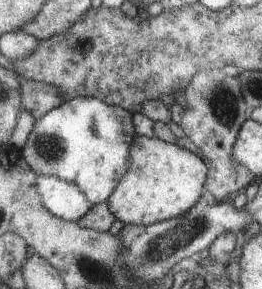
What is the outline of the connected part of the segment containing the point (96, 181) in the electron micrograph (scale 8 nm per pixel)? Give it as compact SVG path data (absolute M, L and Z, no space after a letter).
M77 97L62 102L46 115L35 120L24 147L20 150L24 161L37 175L56 176L58 179L75 183L93 205L108 201L124 174L129 170L130 146L137 135L133 113L120 106L111 106L96 98Z

